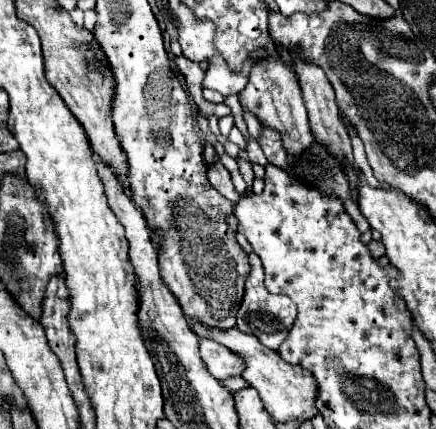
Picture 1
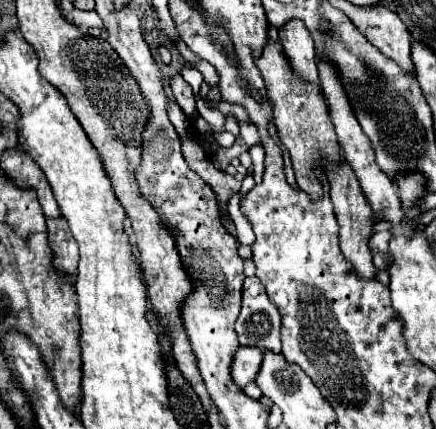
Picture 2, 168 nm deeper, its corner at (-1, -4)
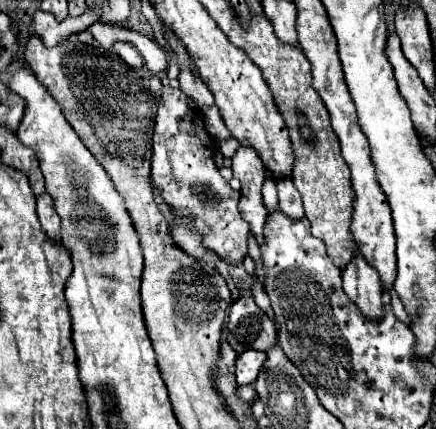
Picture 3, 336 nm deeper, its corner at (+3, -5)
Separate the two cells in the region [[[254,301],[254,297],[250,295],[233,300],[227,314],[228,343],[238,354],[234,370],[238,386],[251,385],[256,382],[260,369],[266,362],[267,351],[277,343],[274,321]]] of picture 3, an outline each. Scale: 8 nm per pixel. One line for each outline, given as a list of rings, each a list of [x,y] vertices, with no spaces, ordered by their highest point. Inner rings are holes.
[[[244,295],[229,306],[227,339],[237,354],[248,349],[267,352],[277,343],[274,321],[254,301]]]
[[[248,349],[239,353],[237,357],[234,372],[238,386],[254,384],[260,369],[266,362],[267,352]]]

